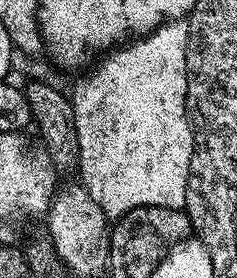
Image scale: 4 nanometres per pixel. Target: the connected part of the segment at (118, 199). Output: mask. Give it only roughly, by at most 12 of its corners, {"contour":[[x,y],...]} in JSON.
{"contour":[[186,20],[79,85],[77,170],[108,218],[187,208]]}

